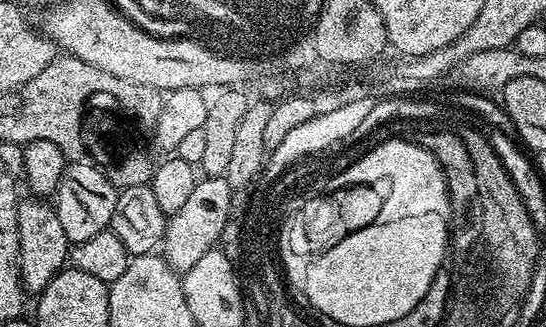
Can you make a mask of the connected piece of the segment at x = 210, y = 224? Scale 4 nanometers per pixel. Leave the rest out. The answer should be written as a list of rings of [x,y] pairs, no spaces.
[[[205,177],[197,182],[195,189],[191,189],[191,197],[179,213],[168,216],[165,224],[163,240],[163,254],[174,271],[184,273],[196,265],[199,257],[216,247],[223,233],[222,223],[226,210],[231,205],[233,190],[224,177]]]

